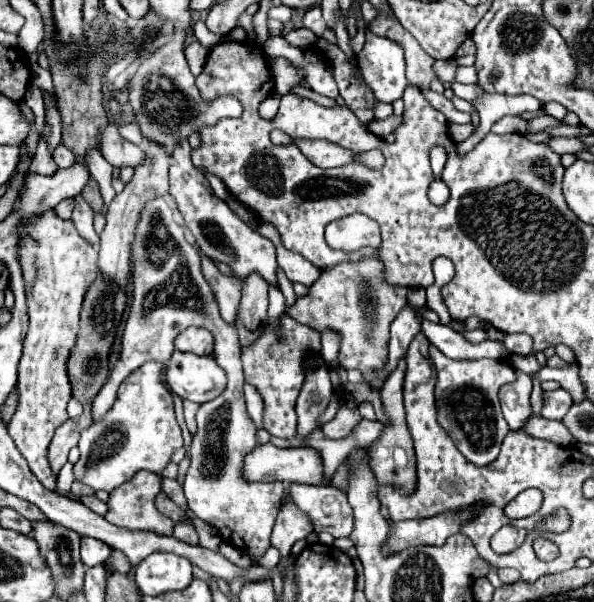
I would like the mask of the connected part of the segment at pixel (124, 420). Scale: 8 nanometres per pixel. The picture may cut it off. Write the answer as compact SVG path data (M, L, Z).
M145 363L135 369L119 387L115 405L105 419L81 433L81 457L73 465L75 481L89 485L93 491L109 493L141 469L161 475L167 463L171 463L173 453L183 447L183 437L175 421L173 397L163 385L161 371L161 363Z

